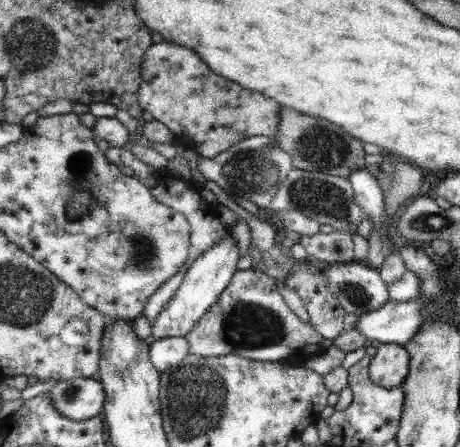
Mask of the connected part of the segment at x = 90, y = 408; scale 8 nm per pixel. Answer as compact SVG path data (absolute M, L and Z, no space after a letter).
M95 377L59 380L55 381L53 389L45 391L41 388L39 391L52 400L61 416L74 421L84 421L97 416L106 399L103 386Z

